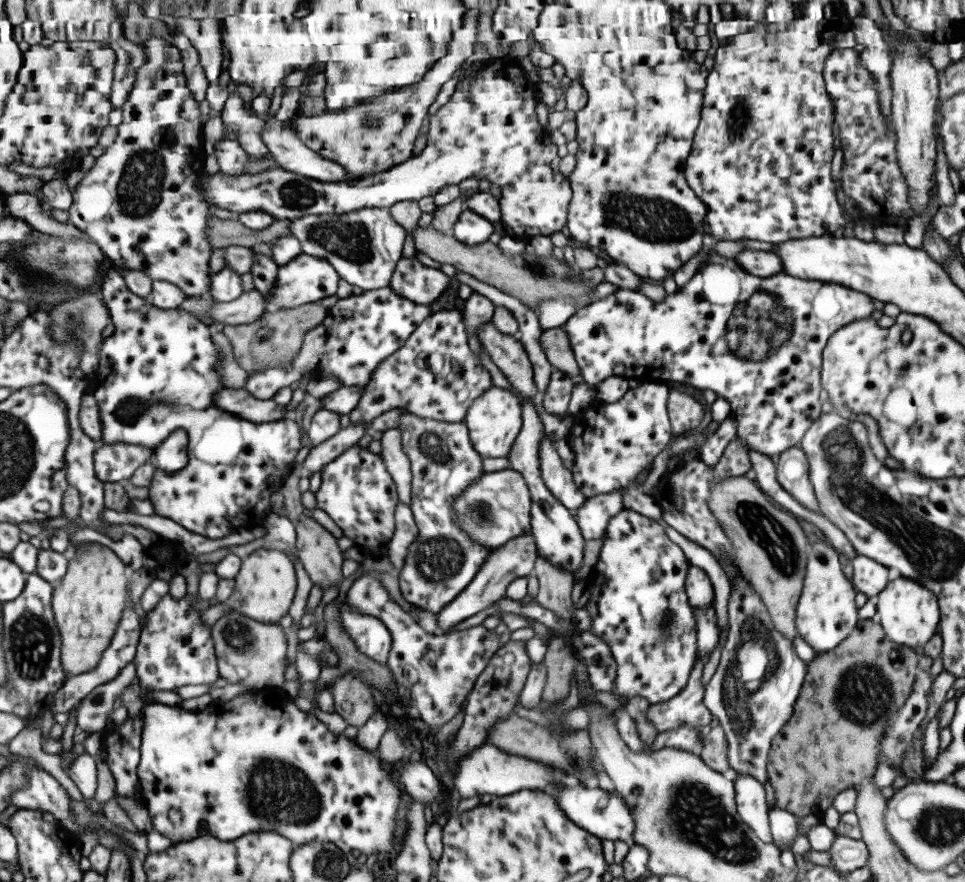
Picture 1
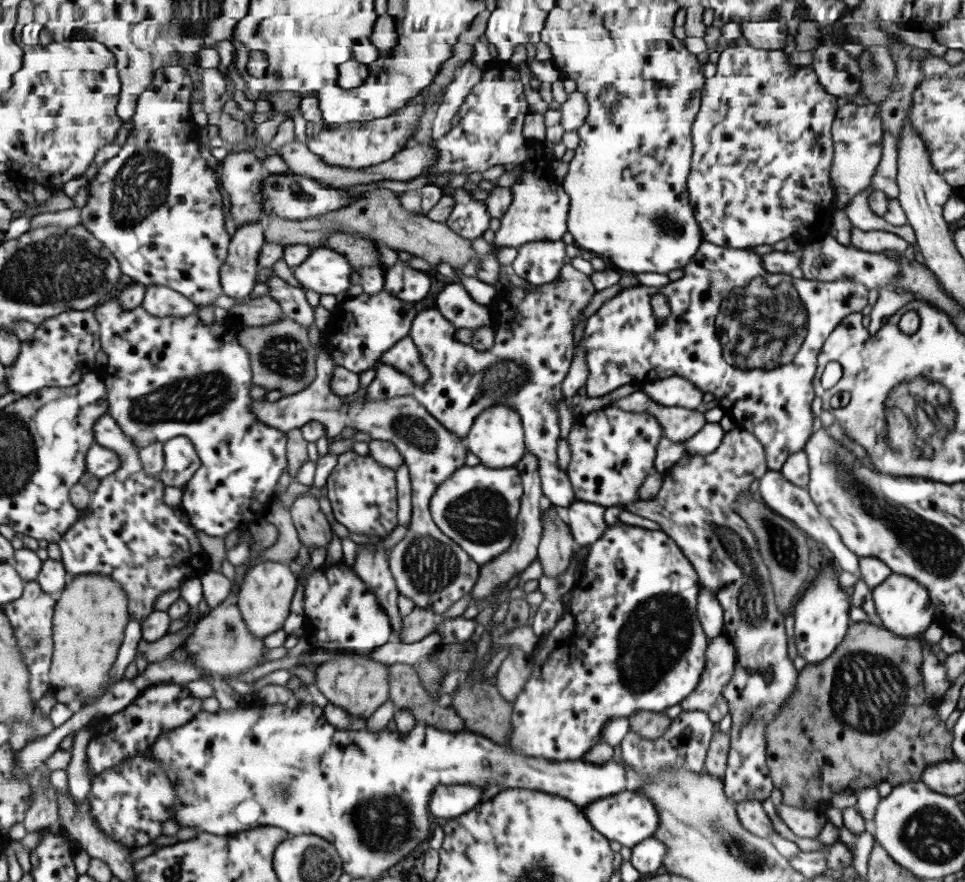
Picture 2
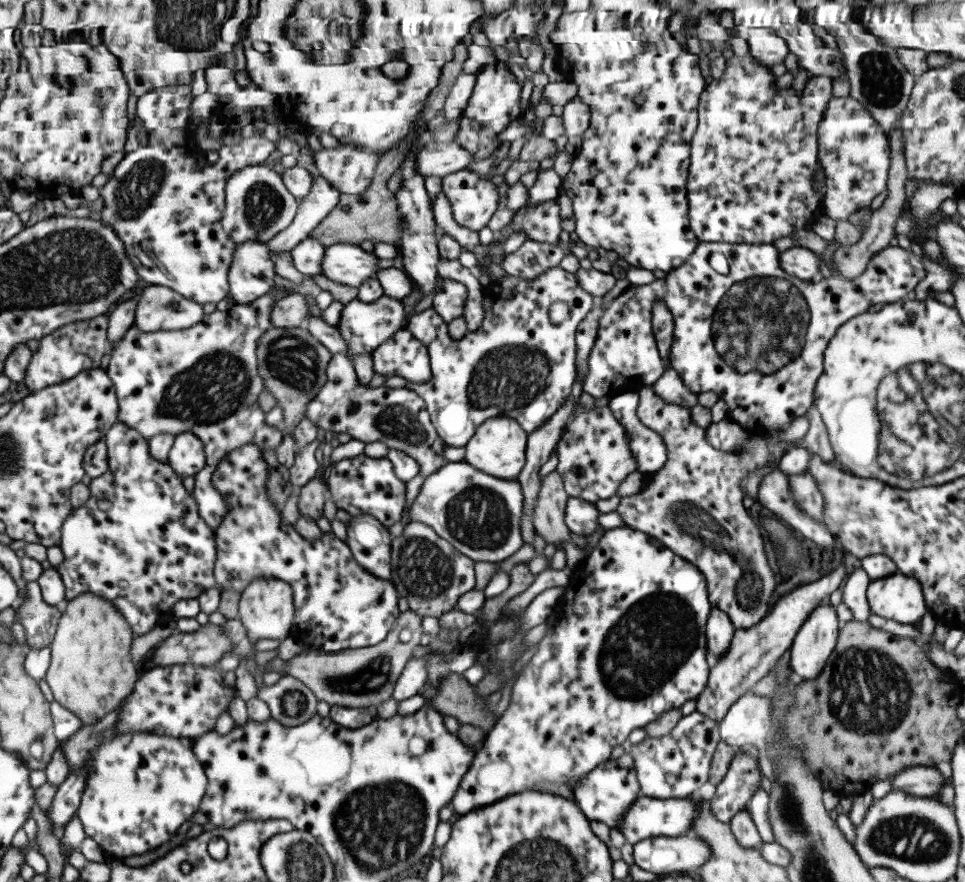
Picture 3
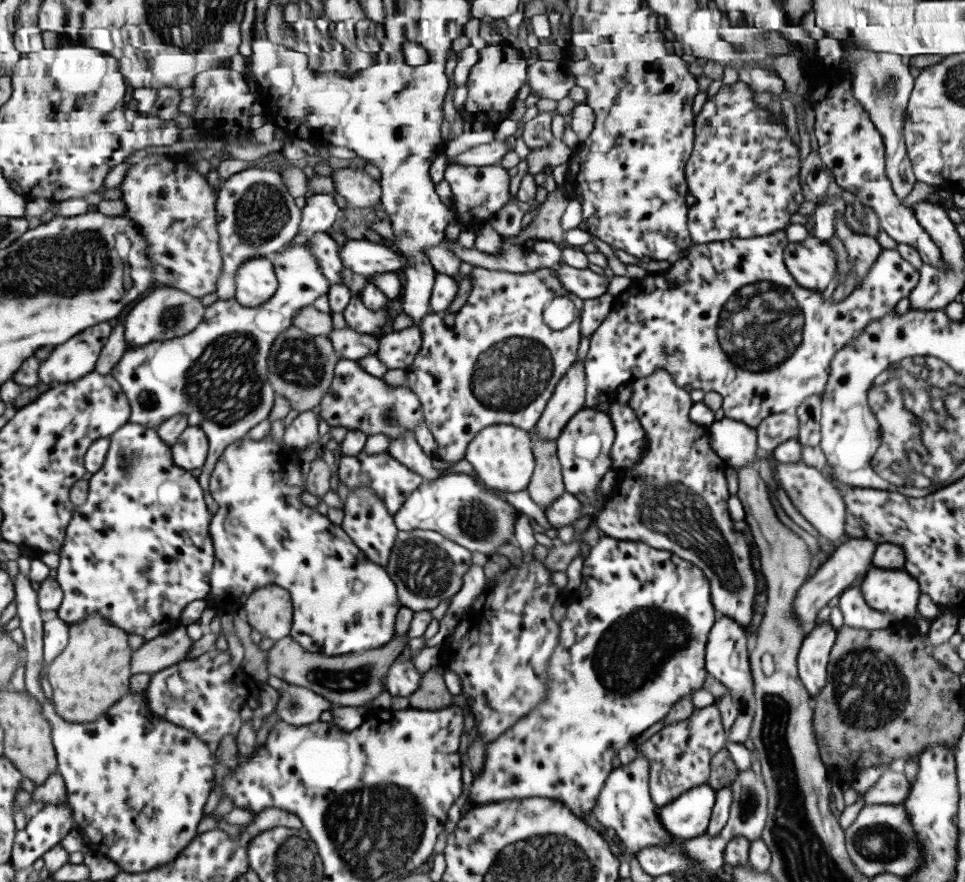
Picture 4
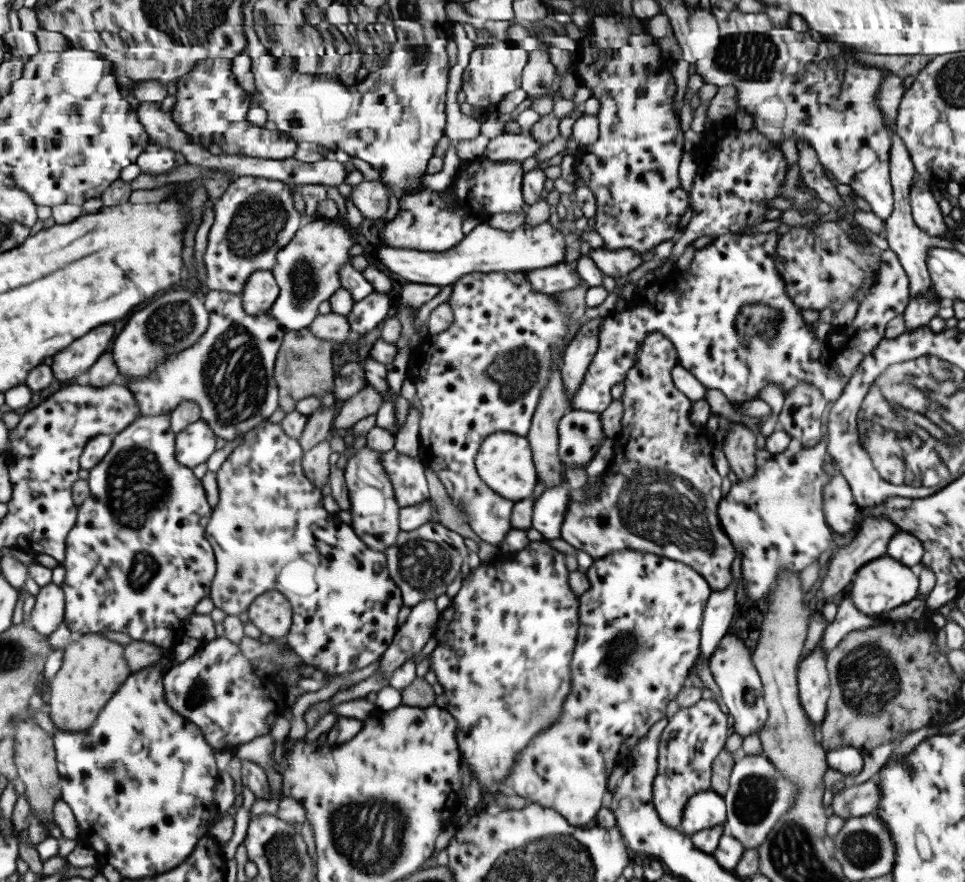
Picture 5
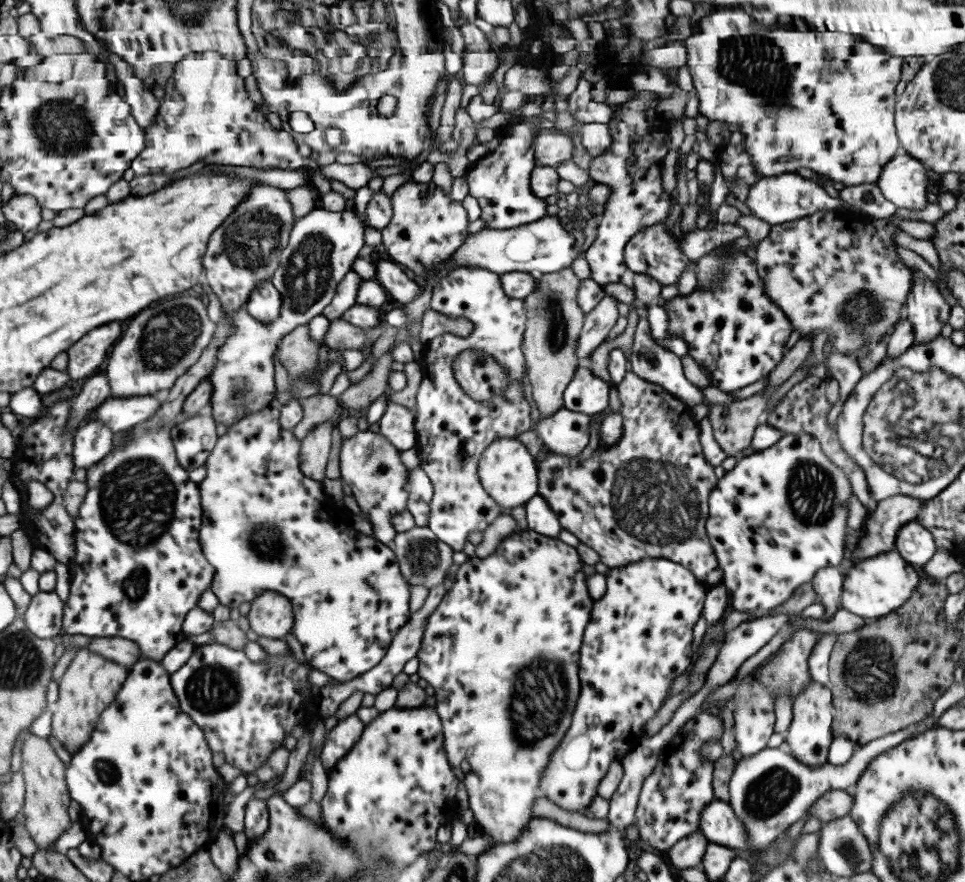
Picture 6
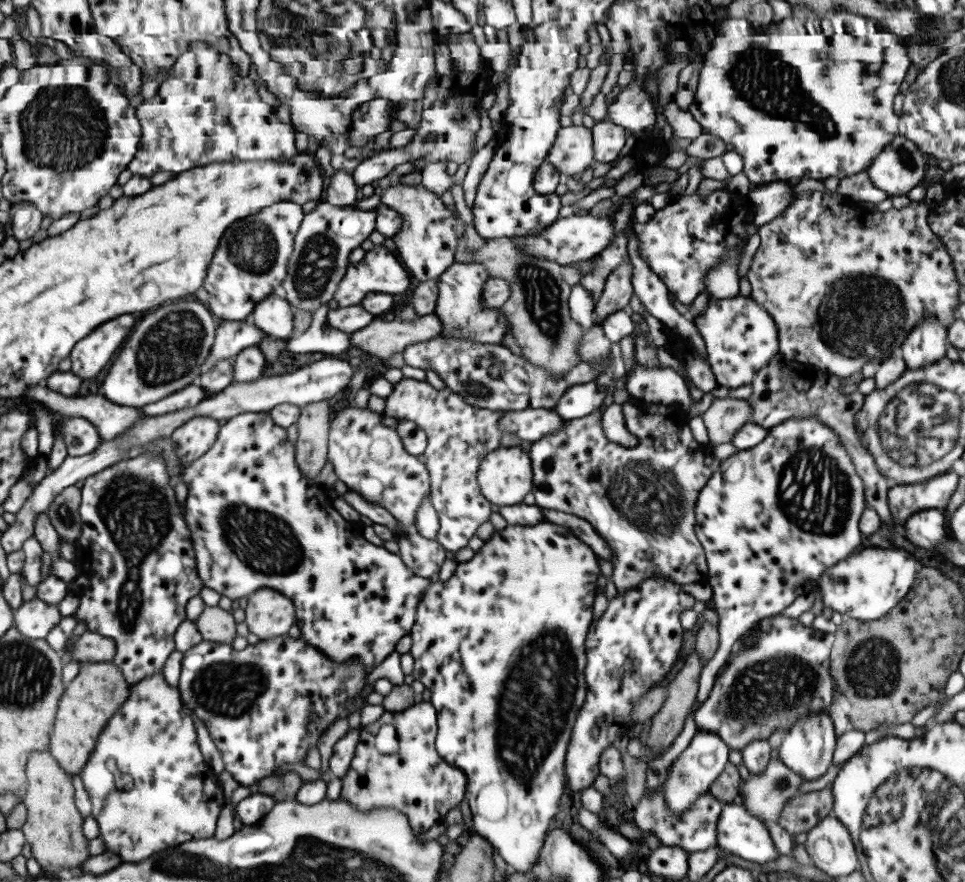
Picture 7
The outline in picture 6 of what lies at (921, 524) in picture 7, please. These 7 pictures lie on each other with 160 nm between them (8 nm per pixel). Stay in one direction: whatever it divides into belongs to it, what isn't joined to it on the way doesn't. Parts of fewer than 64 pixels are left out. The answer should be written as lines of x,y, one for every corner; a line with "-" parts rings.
911,520
898,529
894,545
899,556
913,566
924,565
936,550
930,532
916,520

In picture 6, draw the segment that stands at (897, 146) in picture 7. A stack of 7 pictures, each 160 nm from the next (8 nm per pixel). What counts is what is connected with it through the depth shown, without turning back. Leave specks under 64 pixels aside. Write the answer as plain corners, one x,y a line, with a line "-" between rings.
900,149
882,166
875,184
889,202
909,210
923,208
926,192
931,189
923,165

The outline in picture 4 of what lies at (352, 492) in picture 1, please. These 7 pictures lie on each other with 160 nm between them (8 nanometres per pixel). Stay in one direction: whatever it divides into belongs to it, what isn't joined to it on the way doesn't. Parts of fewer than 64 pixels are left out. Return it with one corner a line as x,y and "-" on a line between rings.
362,450
355,456
337,455
334,469
337,473
338,482
343,482
349,491
355,490
360,486
370,488
372,493
380,498
385,510
393,516
405,500
422,482
422,476
411,472
396,460
393,460
385,451
379,454
368,455

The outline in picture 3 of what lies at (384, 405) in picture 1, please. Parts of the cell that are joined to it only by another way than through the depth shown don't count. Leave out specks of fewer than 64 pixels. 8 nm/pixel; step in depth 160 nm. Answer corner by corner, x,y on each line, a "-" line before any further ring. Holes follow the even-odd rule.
559,266
548,268
533,280
523,280
508,274
493,279
481,287
483,318
475,330
468,330
463,338
451,339
446,322
431,308
411,315
405,328
413,338
424,343
430,364
430,378
425,383
413,383
405,378
385,377
383,387
401,386
422,398
434,431
447,447
464,447
474,430
491,417
512,418
527,433
537,430
570,396
576,376
574,369
574,336
580,320
590,311
596,300
587,294
577,282
576,276
-
554,302
564,302
569,309
567,318
559,324
549,320
548,310

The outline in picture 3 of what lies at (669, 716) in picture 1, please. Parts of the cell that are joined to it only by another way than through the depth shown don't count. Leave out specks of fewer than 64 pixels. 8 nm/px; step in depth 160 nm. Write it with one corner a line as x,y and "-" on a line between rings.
839,565
817,581
796,587
785,596
778,598
761,623
753,625
748,630
735,629
727,652
716,661
710,661
705,686
694,698
695,711
713,721
721,721
731,704
742,694
750,692
755,682
765,676
775,661
788,650
799,626
805,622
805,618
817,608
817,605
825,603
829,595
839,587
841,582
844,582
844,572
845,567

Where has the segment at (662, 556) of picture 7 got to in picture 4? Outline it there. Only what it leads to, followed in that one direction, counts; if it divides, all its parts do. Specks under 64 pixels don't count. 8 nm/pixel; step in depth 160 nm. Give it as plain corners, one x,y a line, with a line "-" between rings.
656,368
653,374
649,376
641,376
639,379
633,380
630,384
632,393
629,400
626,402
635,413
635,418
639,421
640,427
645,431
646,436
646,450
642,451
642,456
629,466
629,472
625,472
621,476
621,486
610,491
603,506
599,512
591,517
591,523
597,525
600,530
600,536
611,537
615,540
622,541
639,541
644,542
647,546
657,550
666,550
670,553
676,554
679,558
693,563
698,569
702,570
704,577
709,584
710,600
713,605
714,612
717,615
725,616
731,621
734,621
738,626
746,628
751,621
753,597
755,596
755,577
751,568
751,558
749,557
749,547
752,544
747,532
739,532
735,530
733,520
727,513
727,498
728,488
726,485
725,469
728,465
721,460
709,446
707,428
702,425
693,424
688,417
688,410
691,408
692,402
689,398
689,393
676,386
673,383
671,375
664,368

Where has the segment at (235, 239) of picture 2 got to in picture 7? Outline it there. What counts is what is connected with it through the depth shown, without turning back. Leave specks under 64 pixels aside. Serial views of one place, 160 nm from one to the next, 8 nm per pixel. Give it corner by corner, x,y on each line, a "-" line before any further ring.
271,293
253,307
249,320
271,340
279,342
279,349
283,349
292,331
292,313
293,308
285,299

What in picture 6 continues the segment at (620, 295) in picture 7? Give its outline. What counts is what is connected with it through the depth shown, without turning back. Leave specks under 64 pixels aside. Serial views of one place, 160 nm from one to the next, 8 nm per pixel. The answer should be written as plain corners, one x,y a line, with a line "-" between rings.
605,295
582,320
582,327
576,340
576,357
584,364
589,355
605,340
617,318
616,300

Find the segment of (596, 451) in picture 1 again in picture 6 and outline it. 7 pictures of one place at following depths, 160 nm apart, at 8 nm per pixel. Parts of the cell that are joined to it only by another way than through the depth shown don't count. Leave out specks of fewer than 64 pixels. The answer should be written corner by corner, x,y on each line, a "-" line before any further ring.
561,407
557,412
538,419
535,430
545,451
573,457
589,442
589,418
589,415

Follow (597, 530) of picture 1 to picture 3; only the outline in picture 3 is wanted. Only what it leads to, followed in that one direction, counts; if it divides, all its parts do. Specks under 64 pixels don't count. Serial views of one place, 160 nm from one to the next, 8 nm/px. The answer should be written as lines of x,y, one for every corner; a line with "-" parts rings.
568,497
564,508
564,523
573,534
588,536
598,528
599,511
594,503
585,502
580,498

